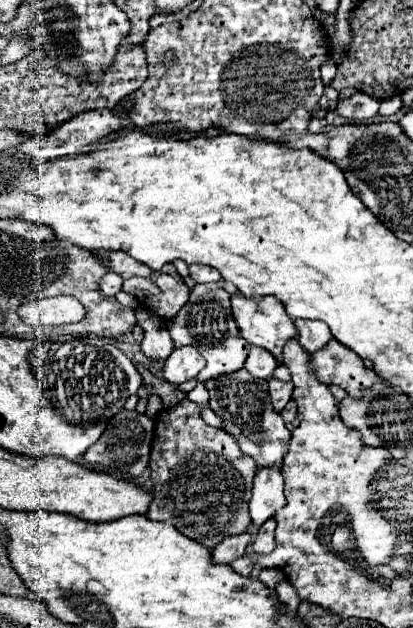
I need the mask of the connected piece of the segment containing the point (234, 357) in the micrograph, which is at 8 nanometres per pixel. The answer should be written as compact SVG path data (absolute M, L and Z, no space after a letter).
M196 284L196 288L190 292L190 300L182 306L174 320L166 324L166 328L176 348L190 344L196 346L200 354L206 358L206 368L196 376L196 380L202 384L222 374L240 370L248 358L250 344L240 336L240 330L230 314L230 294L222 290L218 284Z

